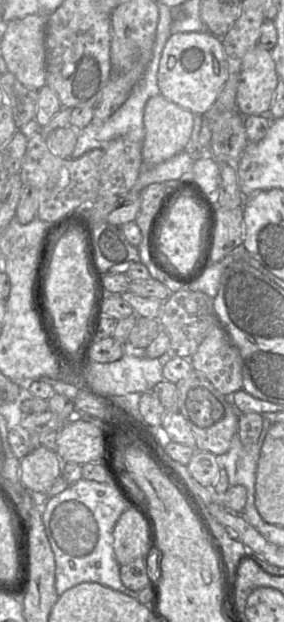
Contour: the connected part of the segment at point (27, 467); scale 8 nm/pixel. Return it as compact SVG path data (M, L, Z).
M42 445L20 459L21 483L32 494L46 495L61 474L61 459Z

